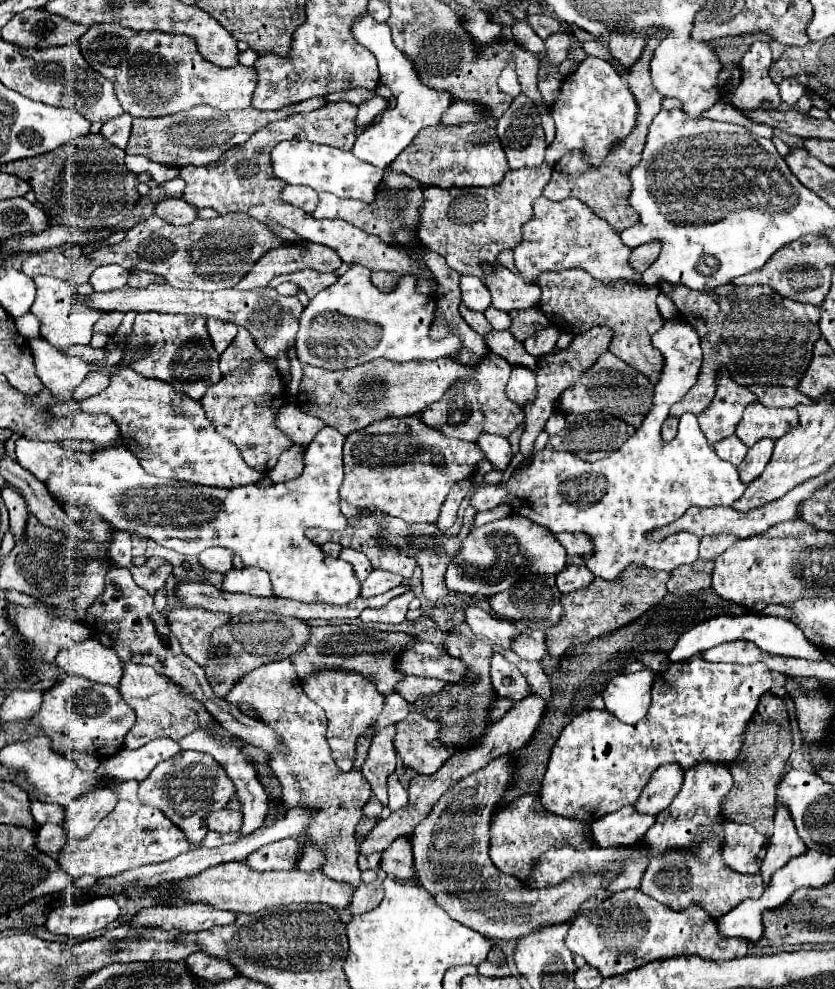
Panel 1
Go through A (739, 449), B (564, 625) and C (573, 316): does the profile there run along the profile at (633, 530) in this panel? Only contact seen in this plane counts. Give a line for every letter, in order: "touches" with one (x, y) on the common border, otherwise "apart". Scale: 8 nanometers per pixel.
A: touches (722, 458)
B: touches (615, 577)
C: touches (659, 350)

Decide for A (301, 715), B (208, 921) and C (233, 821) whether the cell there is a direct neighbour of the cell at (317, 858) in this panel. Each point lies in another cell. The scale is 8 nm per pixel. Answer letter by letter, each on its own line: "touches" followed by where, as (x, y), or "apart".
A: touches (320, 848)
B: apart
C: apart

